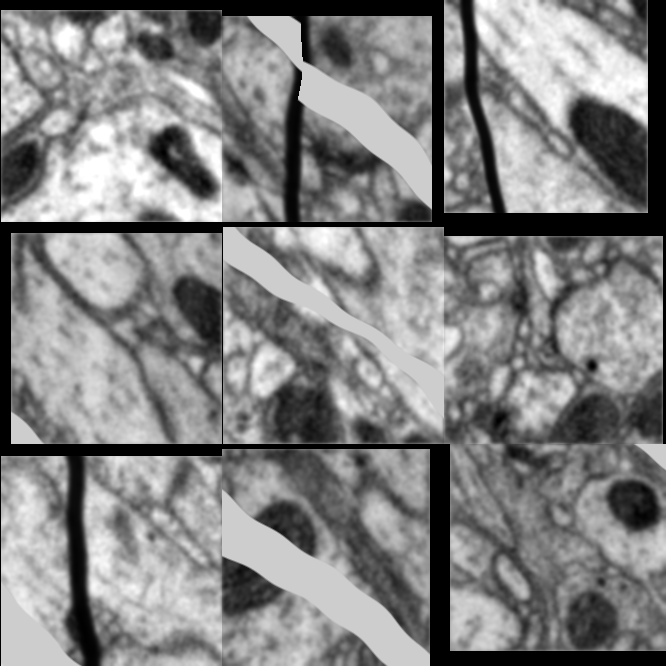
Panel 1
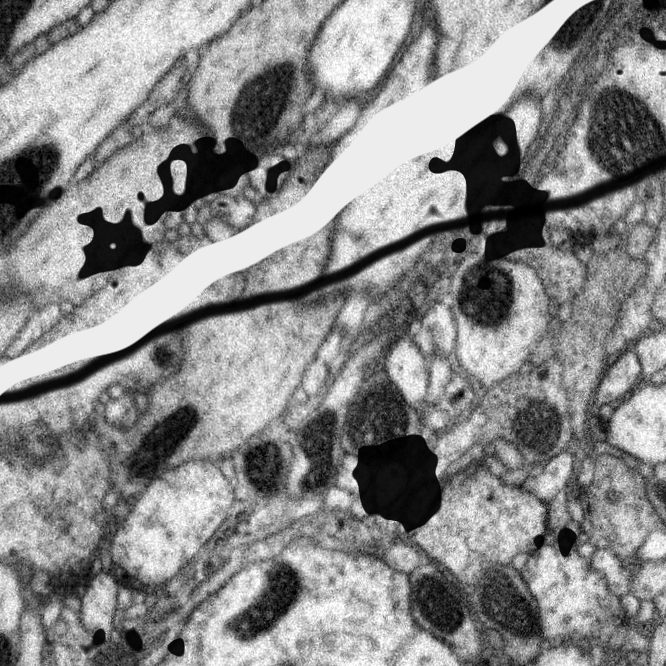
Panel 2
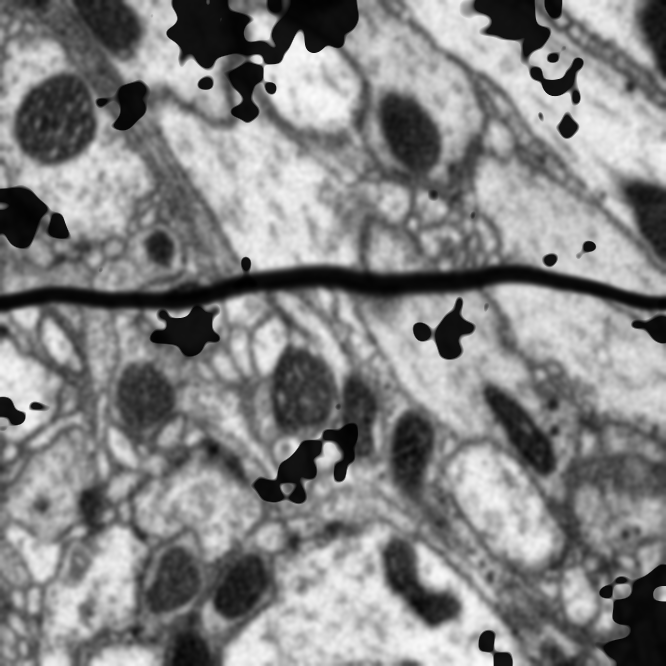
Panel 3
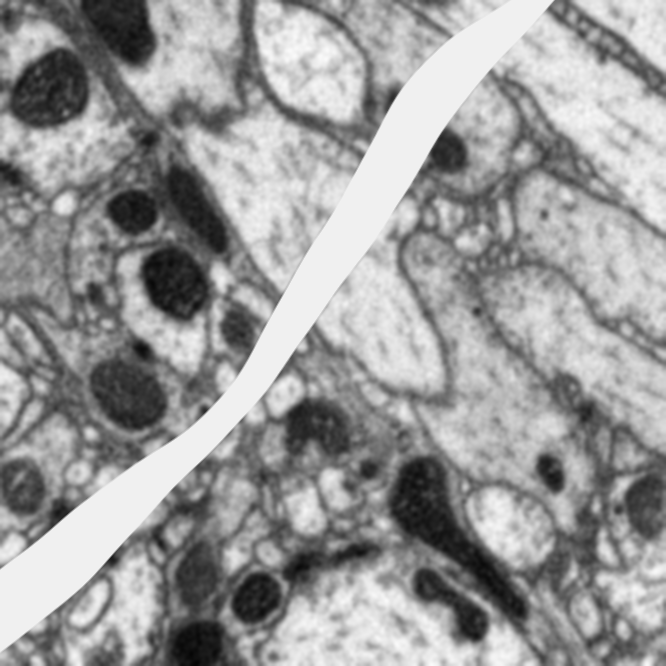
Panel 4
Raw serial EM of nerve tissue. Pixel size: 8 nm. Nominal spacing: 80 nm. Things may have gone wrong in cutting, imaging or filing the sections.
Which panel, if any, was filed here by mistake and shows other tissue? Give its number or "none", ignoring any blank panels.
none

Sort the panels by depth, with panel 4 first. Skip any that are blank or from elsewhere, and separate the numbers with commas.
4, 3, 2, 1

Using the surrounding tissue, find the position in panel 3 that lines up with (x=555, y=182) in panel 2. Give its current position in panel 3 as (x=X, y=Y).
(x=128, y=163)

